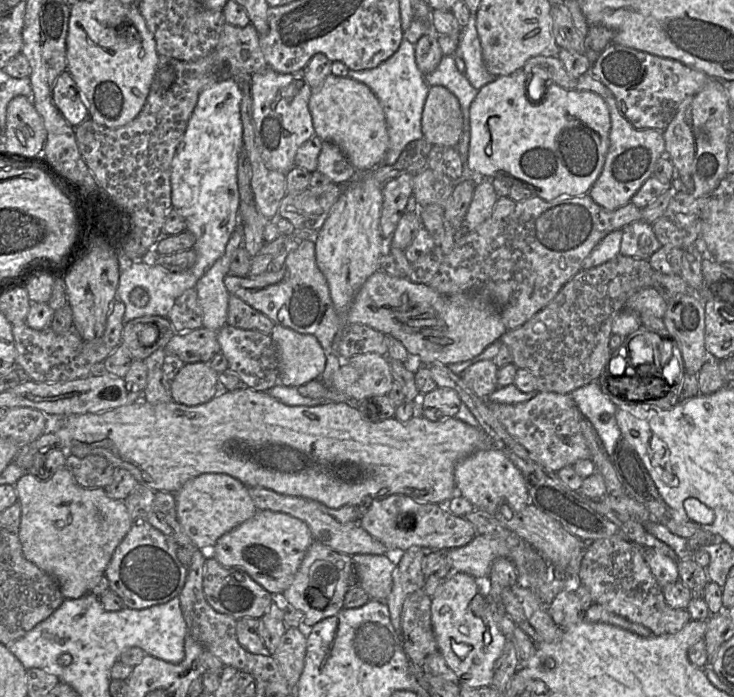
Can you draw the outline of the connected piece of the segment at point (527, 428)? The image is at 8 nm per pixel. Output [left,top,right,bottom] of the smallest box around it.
[488,392,591,472]

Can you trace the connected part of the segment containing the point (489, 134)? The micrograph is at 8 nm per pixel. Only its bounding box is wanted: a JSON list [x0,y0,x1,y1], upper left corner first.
[468,69,610,201]

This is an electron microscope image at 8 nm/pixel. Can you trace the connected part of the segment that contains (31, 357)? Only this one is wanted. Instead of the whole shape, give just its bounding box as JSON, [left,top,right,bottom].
[12,298,125,382]

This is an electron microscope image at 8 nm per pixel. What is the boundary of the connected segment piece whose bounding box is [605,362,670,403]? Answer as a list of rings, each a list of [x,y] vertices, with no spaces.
[[[607,364],[607,386],[611,394],[625,402],[648,402],[664,396],[670,386],[663,379],[656,378],[656,384],[646,384],[636,380],[628,380],[628,377],[613,375]]]

